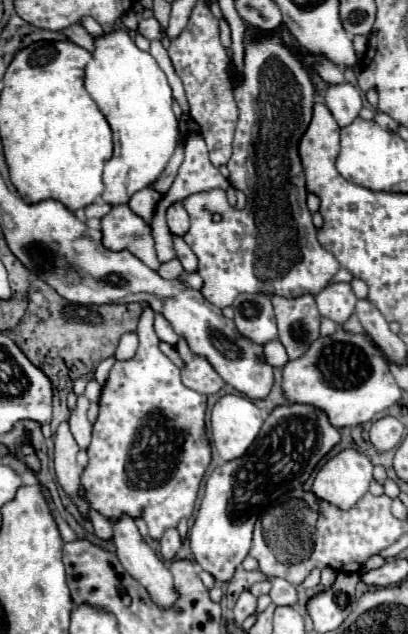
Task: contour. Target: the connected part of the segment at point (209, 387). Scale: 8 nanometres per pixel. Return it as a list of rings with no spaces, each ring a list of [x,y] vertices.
[[[179,340],[179,344],[175,348],[185,362],[185,368],[181,370],[181,380],[187,388],[201,392],[205,396],[215,394],[223,388],[221,376],[213,370],[213,366],[203,356],[193,356],[193,352],[189,350],[185,340]]]

